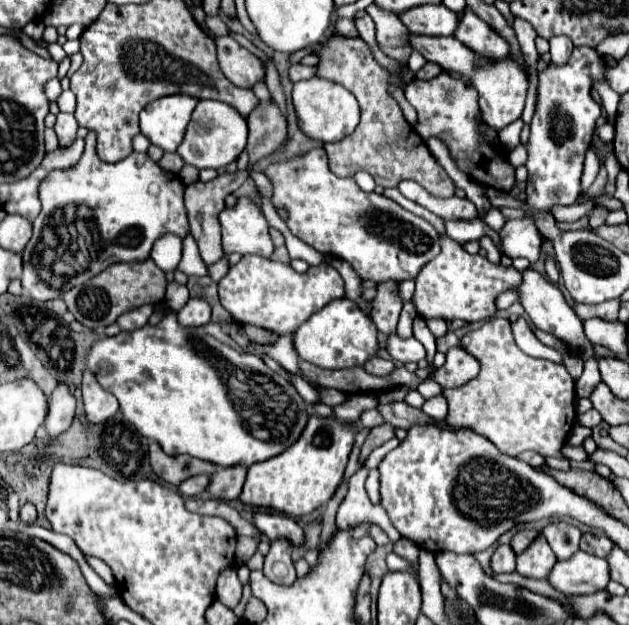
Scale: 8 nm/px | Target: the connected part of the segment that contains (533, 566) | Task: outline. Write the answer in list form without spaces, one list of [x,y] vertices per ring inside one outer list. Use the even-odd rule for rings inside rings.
[[[539,533],[537,543],[533,543],[533,547],[527,547],[521,555],[517,555],[517,573],[525,577],[545,579],[553,569],[555,561],[557,557],[553,555],[547,539],[543,537],[543,533]]]

